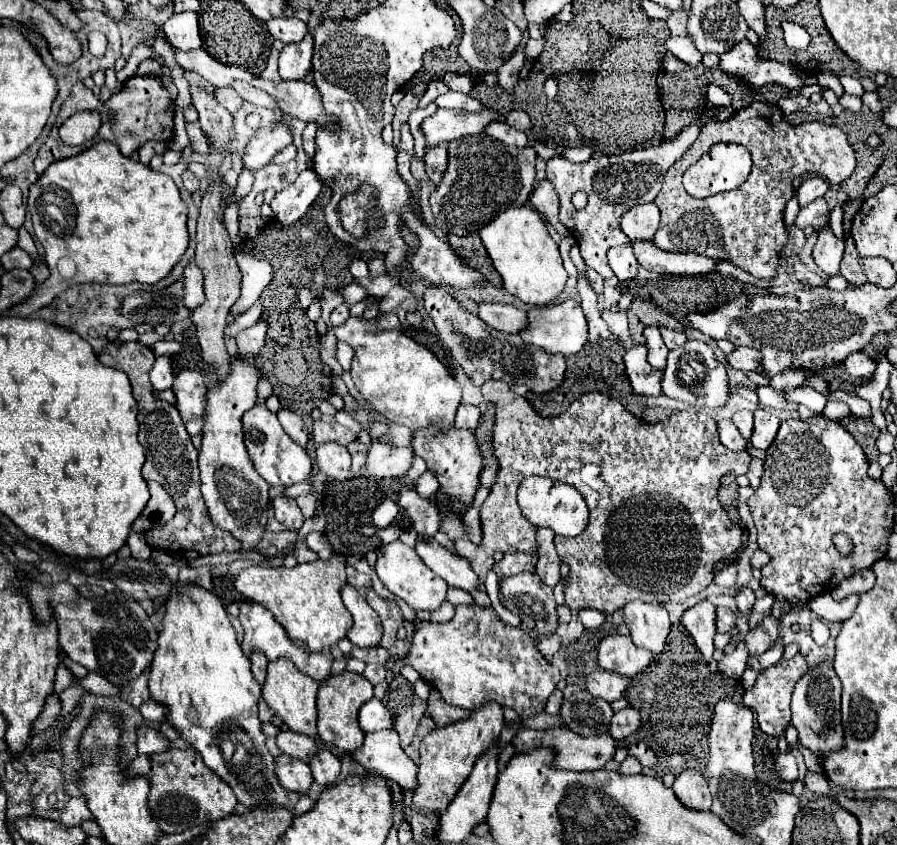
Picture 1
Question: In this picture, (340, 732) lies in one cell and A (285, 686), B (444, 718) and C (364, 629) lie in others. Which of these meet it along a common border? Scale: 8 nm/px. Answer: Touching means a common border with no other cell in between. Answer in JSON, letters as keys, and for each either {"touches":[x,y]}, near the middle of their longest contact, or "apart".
{"A":{"touches":[317,713]},"B":"apart","C":"apart"}

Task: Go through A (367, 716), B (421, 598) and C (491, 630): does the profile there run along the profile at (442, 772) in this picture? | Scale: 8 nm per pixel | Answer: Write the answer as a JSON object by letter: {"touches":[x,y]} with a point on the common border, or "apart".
{"A":"apart","B":"apart","C":{"touches":[487,703]}}

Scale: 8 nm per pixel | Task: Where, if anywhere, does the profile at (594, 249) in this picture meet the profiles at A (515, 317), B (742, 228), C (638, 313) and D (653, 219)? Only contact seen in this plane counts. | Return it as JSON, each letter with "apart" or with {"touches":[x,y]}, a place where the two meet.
{"A":"apart","B":{"touches":[673,164]},"C":"apart","D":{"touches":[626,212]}}

